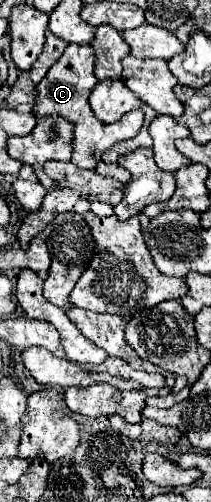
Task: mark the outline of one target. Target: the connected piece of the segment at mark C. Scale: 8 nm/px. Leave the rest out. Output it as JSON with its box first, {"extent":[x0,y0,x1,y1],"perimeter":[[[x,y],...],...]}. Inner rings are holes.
{"extent":[34,43,144,169],"perimeter":[[[70,43],[66,47],[66,51],[62,53],[62,57],[50,67],[46,77],[36,87],[38,99],[34,105],[34,115],[38,115],[38,117],[62,115],[76,125],[74,127],[74,155],[70,161],[82,169],[94,169],[104,151],[108,151],[114,143],[124,141],[124,139],[132,139],[140,131],[142,121],[144,121],[142,111],[130,111],[112,124],[102,123],[100,119],[96,119],[90,105],[88,105],[88,95],[96,83],[98,83],[98,79],[94,75],[92,45]]]}

